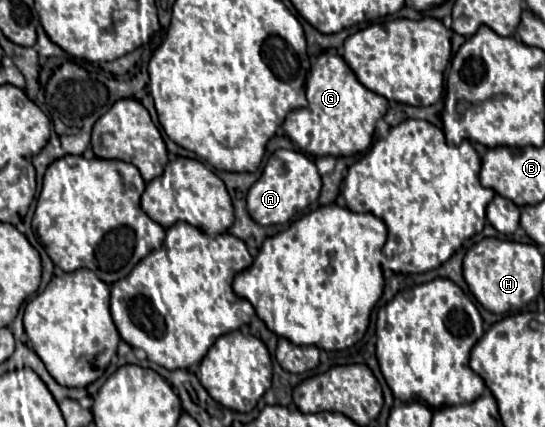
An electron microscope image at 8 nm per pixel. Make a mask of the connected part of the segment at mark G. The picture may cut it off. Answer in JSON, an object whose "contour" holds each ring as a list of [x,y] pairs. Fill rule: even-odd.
{"contour":[[[324,52],[314,62],[306,82],[308,106],[292,110],[282,128],[288,138],[312,156],[352,156],[372,144],[376,122],[386,114],[388,102],[358,82],[340,54]]]}

